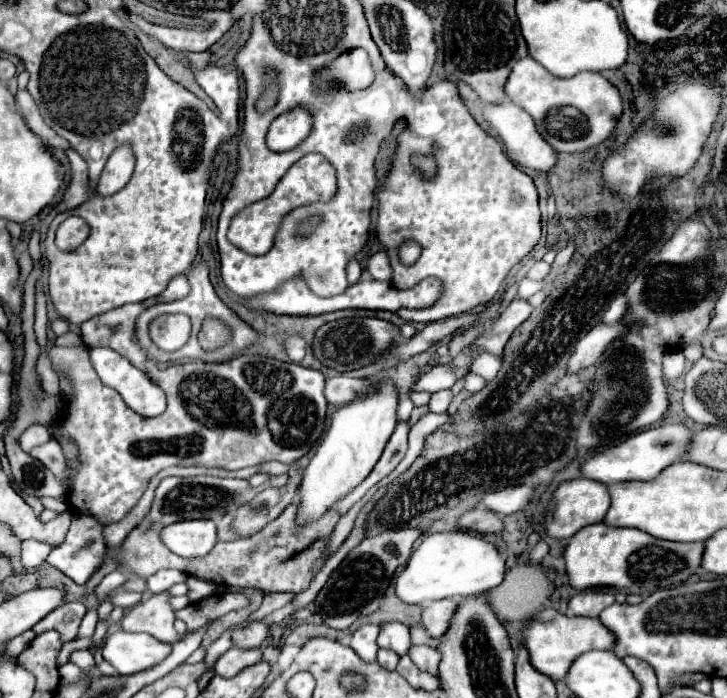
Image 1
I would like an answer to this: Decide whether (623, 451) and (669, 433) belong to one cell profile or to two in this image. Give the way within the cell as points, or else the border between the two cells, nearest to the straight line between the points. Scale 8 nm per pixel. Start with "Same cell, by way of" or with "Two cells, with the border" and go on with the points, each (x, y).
Same cell, by way of (646, 439)

